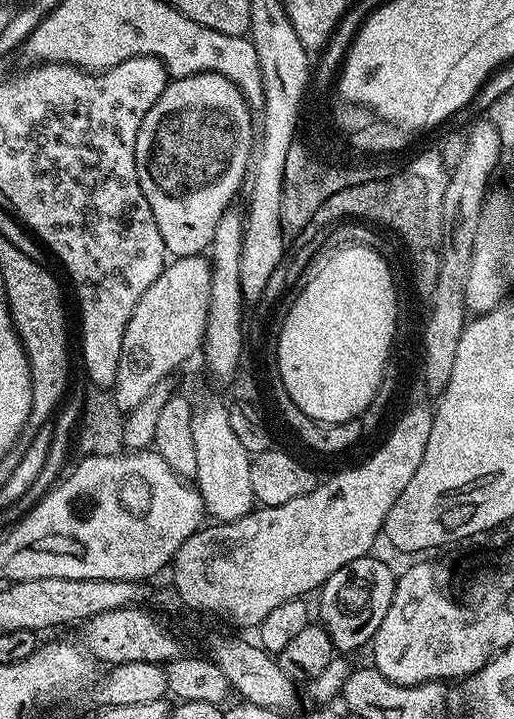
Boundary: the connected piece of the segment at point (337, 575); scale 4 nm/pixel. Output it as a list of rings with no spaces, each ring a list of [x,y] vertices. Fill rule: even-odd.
[[[376,554],[362,558],[354,558],[354,562],[346,562],[342,570],[334,570],[330,578],[318,590],[320,596],[319,623],[330,634],[333,649],[340,654],[356,652],[360,647],[371,645],[378,626],[382,626],[382,618],[386,618],[386,610],[390,610],[390,602],[394,598],[397,573]]]

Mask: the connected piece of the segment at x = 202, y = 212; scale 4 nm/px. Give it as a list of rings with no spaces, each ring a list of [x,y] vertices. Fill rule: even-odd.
[[[218,72],[196,73],[190,77],[173,79],[164,88],[164,93],[158,98],[158,102],[146,114],[142,126],[138,130],[136,139],[136,169],[138,170],[138,182],[142,186],[142,194],[146,194],[146,202],[150,202],[150,210],[154,214],[154,222],[158,222],[158,234],[162,234],[165,253],[173,257],[198,256],[211,245],[214,238],[214,226],[218,226],[218,218],[233,203],[236,191],[240,183],[245,183],[250,172],[250,165],[254,160],[254,136],[252,140],[252,116],[253,109],[249,108],[238,86]]]

